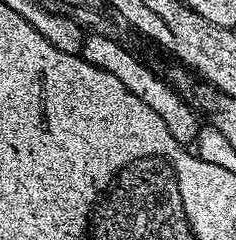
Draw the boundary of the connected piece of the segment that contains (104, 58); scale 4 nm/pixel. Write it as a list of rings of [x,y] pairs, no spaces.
[[[94,33],[91,37],[90,34],[83,36],[80,56],[92,67],[98,67],[100,71],[106,71],[108,75],[114,75],[128,91],[132,91],[132,95],[136,95],[136,99],[148,103],[148,107],[152,107],[152,111],[156,111],[156,115],[160,115],[160,119],[164,119],[164,123],[168,127],[168,131],[172,131],[172,139],[176,139],[176,143],[187,147],[195,144],[200,130],[199,114],[193,108],[188,109],[182,102],[185,100],[171,86],[170,90],[140,58],[129,53],[120,42],[113,41],[112,38],[105,37],[102,33]]]

